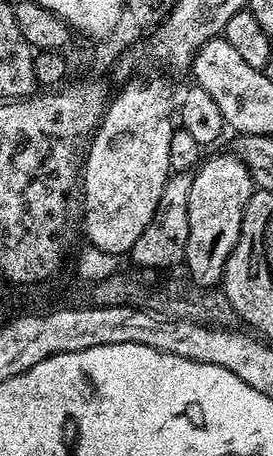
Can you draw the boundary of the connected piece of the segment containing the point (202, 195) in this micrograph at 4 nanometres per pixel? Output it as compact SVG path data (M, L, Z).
M234 152L219 153L194 170L187 208L187 274L199 285L215 287L223 280L225 263L239 238L243 212L253 192L251 172Z

